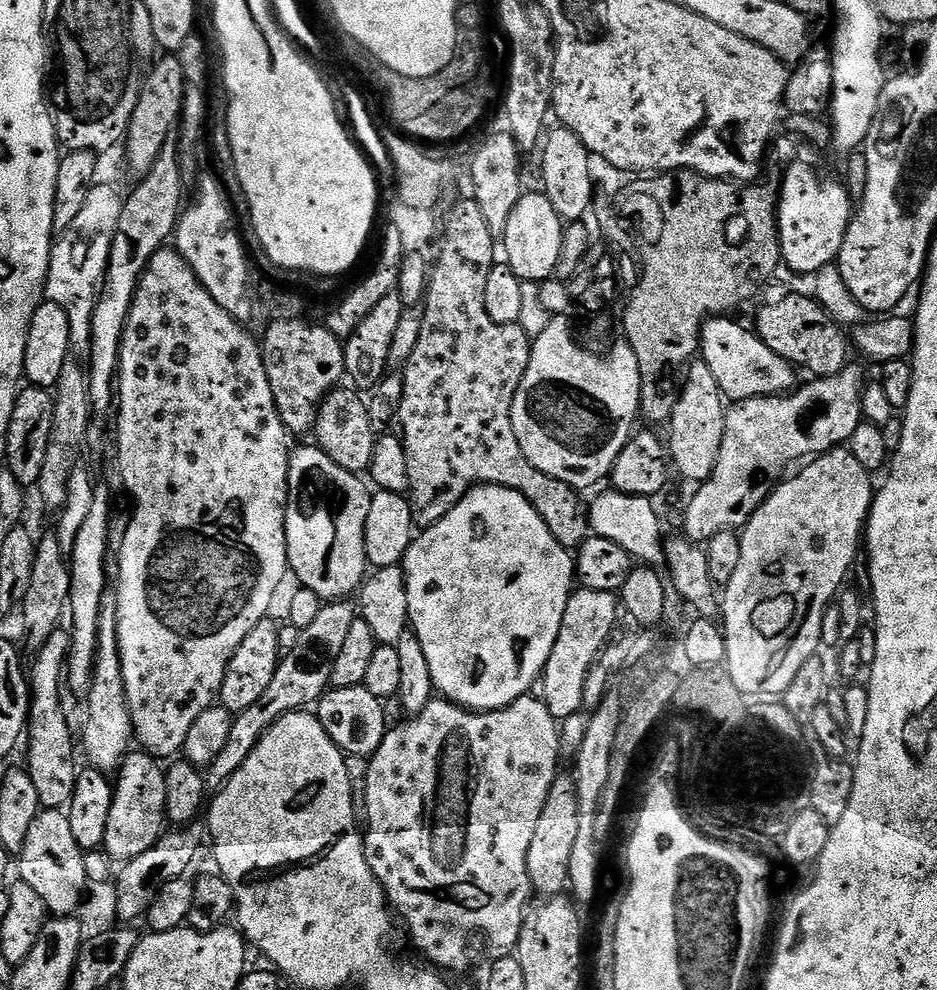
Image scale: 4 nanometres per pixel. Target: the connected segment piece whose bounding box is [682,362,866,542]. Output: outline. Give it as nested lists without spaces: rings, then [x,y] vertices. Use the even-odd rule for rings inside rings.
[[[849,362],[838,374],[812,378],[809,381],[809,384],[801,383],[791,394],[737,400],[725,411],[726,430],[722,434],[722,450],[718,450],[718,462],[710,479],[697,487],[700,489],[693,494],[692,501],[684,512],[682,532],[688,539],[707,542],[719,532],[743,529],[748,523],[748,517],[756,513],[756,507],[769,494],[767,487],[760,488],[760,476],[779,477],[779,472],[795,460],[804,462],[809,458],[823,456],[833,448],[847,445],[854,430],[858,430],[858,426],[864,420],[866,379],[864,380],[863,370],[855,362]]]

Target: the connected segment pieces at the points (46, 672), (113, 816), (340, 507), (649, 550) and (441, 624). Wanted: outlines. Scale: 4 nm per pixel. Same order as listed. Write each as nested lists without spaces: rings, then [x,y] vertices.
[[[57,634],[51,636],[42,645],[39,652],[35,653],[36,660],[30,664],[30,671],[27,673],[28,686],[30,689],[30,703],[28,705],[28,723],[26,725],[26,744],[28,740],[28,764],[26,771],[30,774],[30,782],[34,782],[35,789],[38,790],[38,802],[41,809],[50,808],[67,809],[74,794],[76,785],[76,774],[78,763],[72,757],[72,728],[68,725],[68,716],[64,713],[64,704],[60,701],[60,688],[62,692],[62,681],[66,676],[66,665],[68,663],[68,653],[70,651],[70,640],[67,635]]]
[[[143,750],[131,751],[121,761],[114,787],[103,851],[111,861],[125,864],[145,853],[159,840],[166,822],[165,771],[155,757]]]
[[[318,446],[312,448],[300,448],[291,453],[288,458],[288,509],[286,510],[286,546],[288,547],[288,566],[291,575],[300,579],[299,583],[303,587],[314,590],[314,594],[318,594],[321,601],[331,602],[333,600],[343,600],[351,597],[359,589],[360,585],[366,579],[366,565],[368,564],[368,555],[364,553],[364,531],[366,530],[366,514],[368,513],[369,493],[364,493],[364,488],[360,485],[361,477],[355,472],[347,472],[342,470],[342,466],[334,463],[328,455]]]
[[[607,490],[596,496],[587,505],[588,527],[595,535],[606,538],[610,542],[618,542],[622,550],[630,553],[633,561],[644,566],[660,566],[664,564],[664,542],[666,533],[660,529],[660,516],[651,499],[646,496],[631,496],[625,492]]]
[[[482,484],[479,485],[478,490],[469,490],[469,492],[464,495],[464,499],[459,500],[458,503],[456,503],[456,506],[448,511],[447,516],[440,519],[439,524],[432,525],[430,530],[420,532],[419,535],[415,537],[414,546],[408,549],[408,555],[406,557],[406,575],[408,577],[408,618],[409,621],[414,622],[414,631],[418,638],[418,642],[424,644],[424,649],[426,650],[426,662],[432,668],[433,685],[438,686],[439,691],[441,688],[441,690],[444,691],[441,693],[446,694],[447,699],[459,704],[461,708],[469,710],[491,710],[494,708],[505,708],[506,706],[510,706],[512,700],[518,699],[520,695],[529,691],[528,684],[534,683],[535,680],[537,683],[538,678],[543,677],[544,667],[550,658],[550,650],[554,650],[554,642],[558,642],[558,630],[562,626],[562,614],[566,614],[566,602],[568,601],[568,597],[571,596],[574,591],[574,581],[577,579],[575,559],[570,555],[569,549],[562,548],[558,542],[558,538],[554,538],[554,534],[550,534],[550,526],[546,526],[542,522],[538,510],[534,510],[534,506],[531,502],[529,502],[529,500],[522,494],[509,492],[497,484]]]

